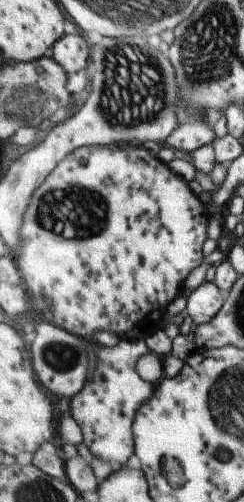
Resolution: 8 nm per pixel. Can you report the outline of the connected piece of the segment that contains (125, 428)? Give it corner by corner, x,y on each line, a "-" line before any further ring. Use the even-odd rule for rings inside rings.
145,339
123,340
112,347
96,345
96,367
91,382
86,383
82,393
70,400
71,411
77,423
81,426
84,445
92,455
109,463
116,470
121,468
135,451
133,443
133,426
139,407
153,397
155,383
145,381
137,369
141,357
151,352

